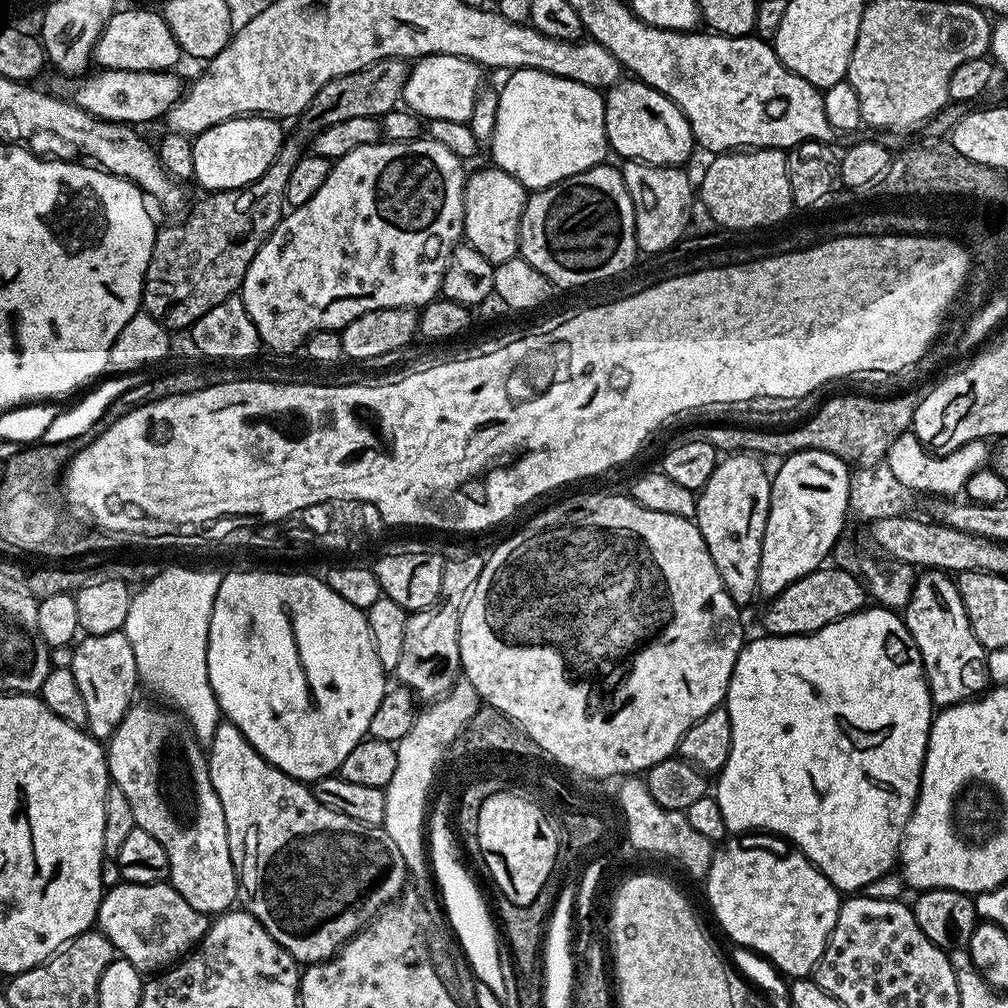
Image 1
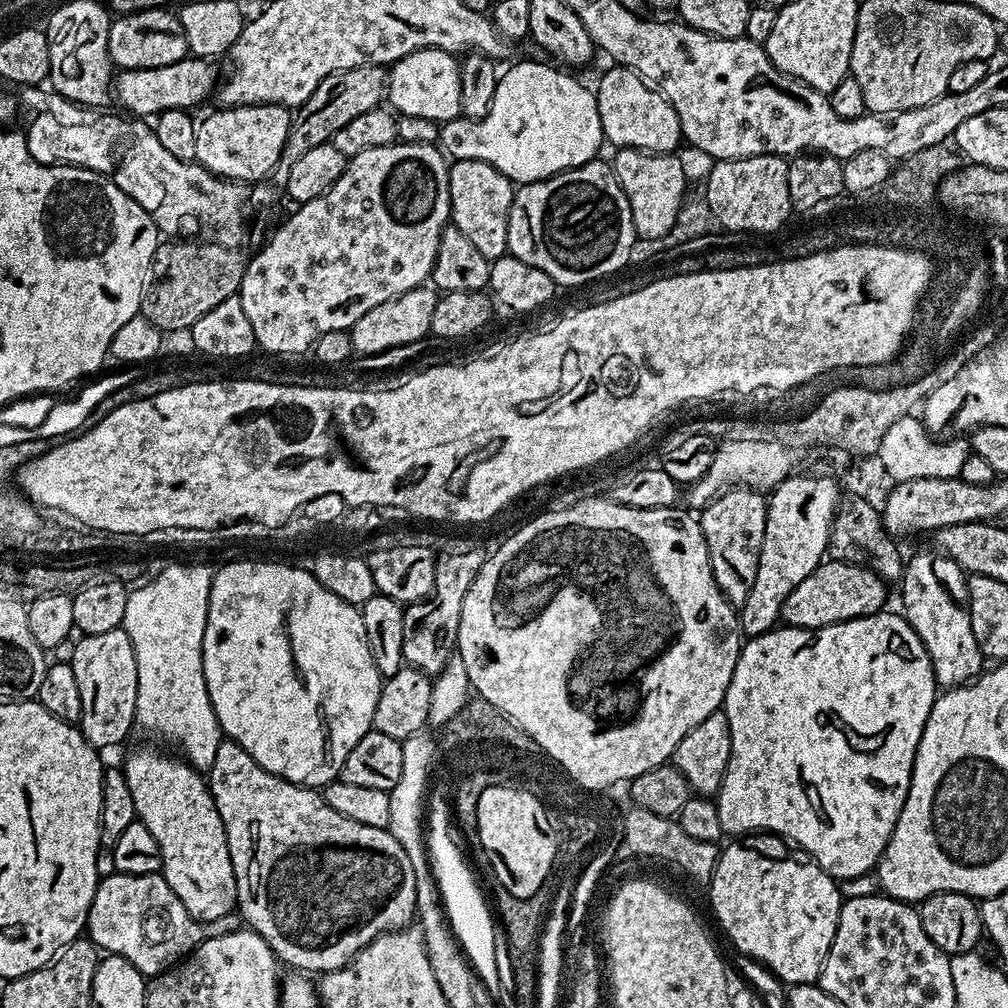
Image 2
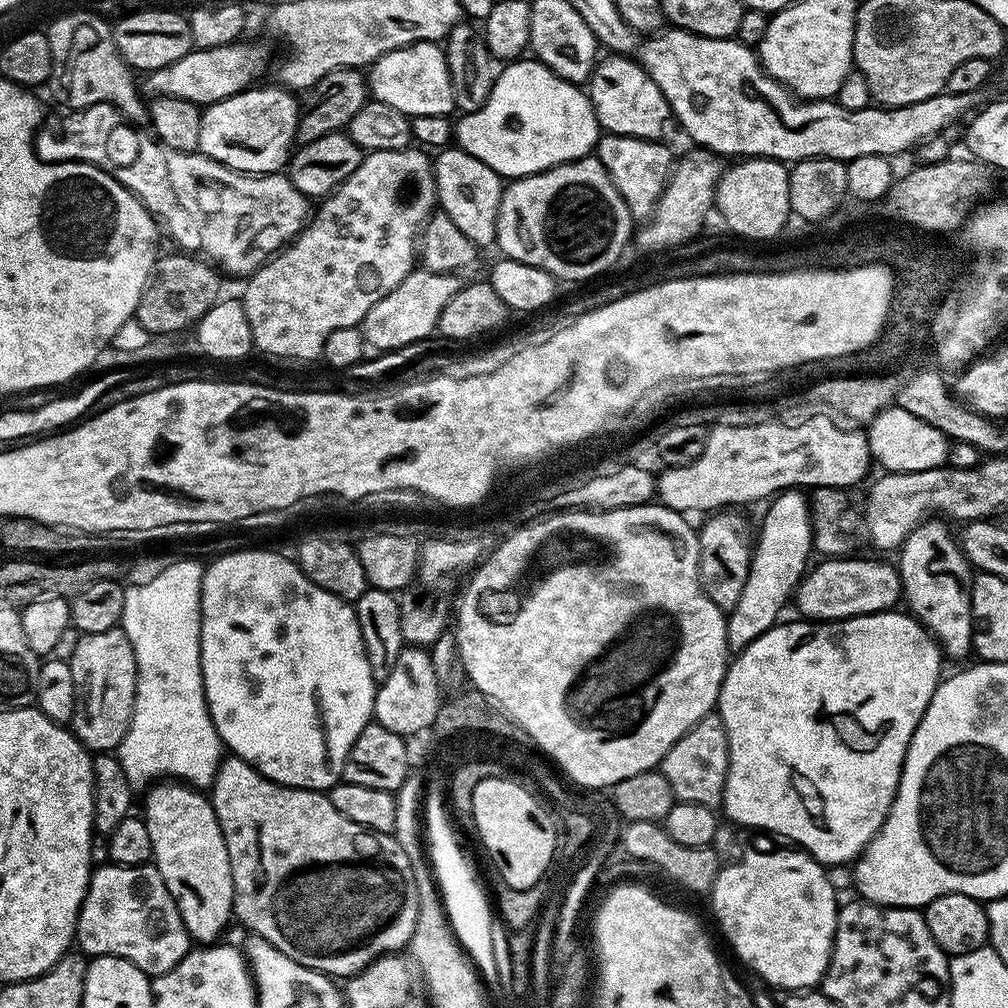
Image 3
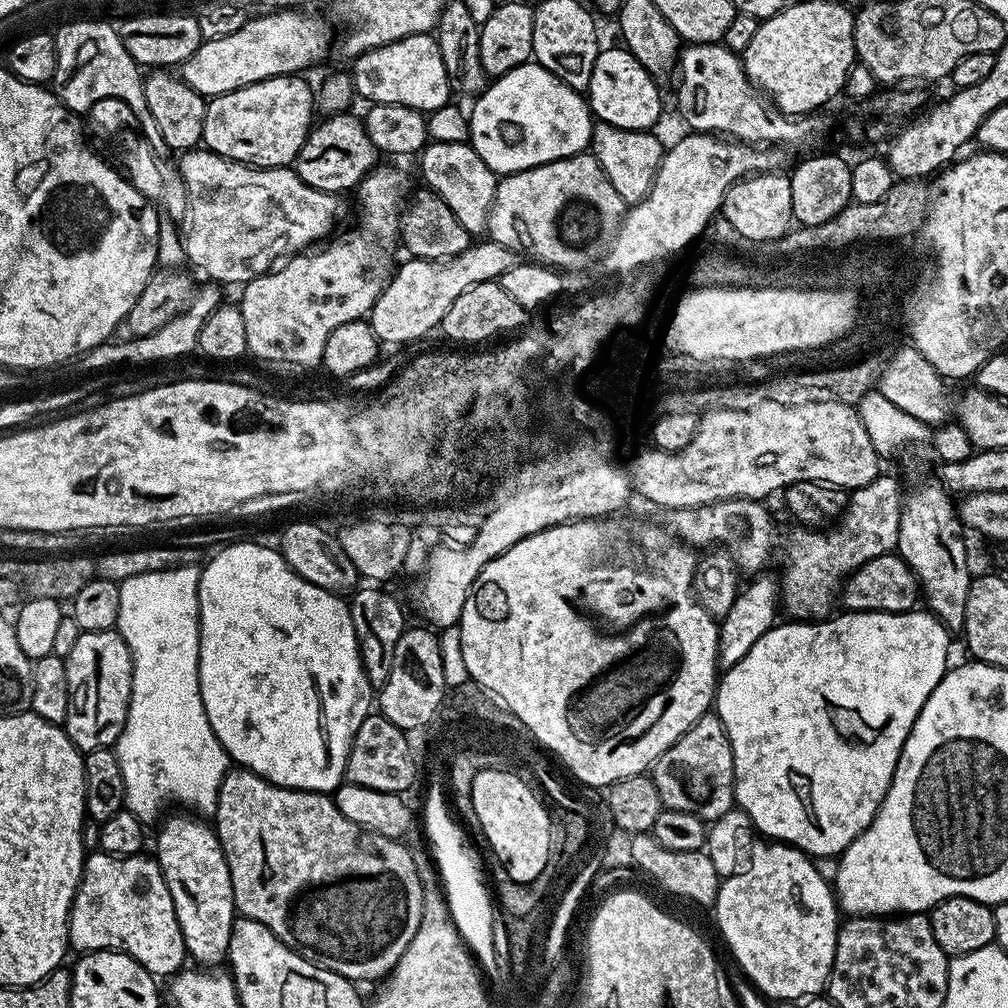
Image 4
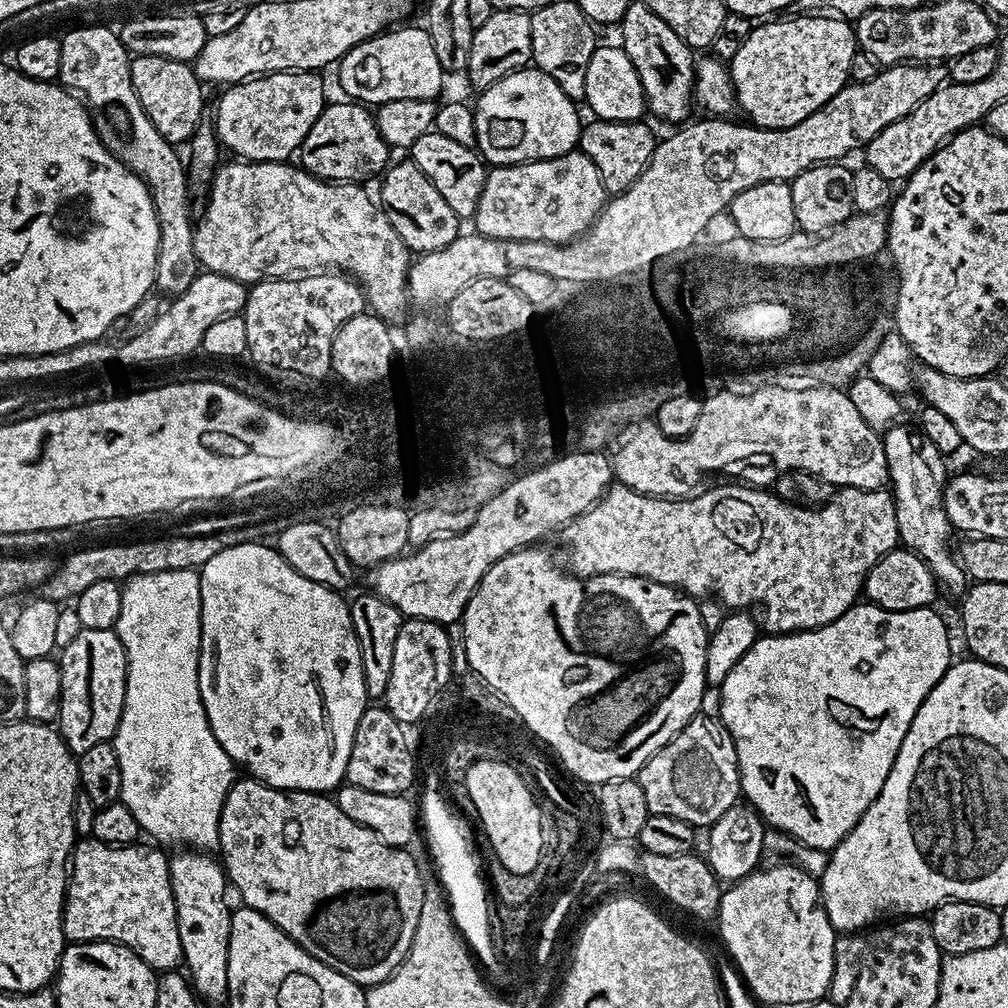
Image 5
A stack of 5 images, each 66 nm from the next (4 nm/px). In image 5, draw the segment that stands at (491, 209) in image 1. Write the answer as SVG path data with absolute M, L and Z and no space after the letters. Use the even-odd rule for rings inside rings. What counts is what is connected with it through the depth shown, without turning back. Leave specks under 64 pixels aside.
M433 130L422 134L422 138L414 142L410 149L410 158L418 166L418 170L422 170L422 174L426 174L430 182L434 182L438 194L446 198L450 210L454 210L456 216L475 217L478 200L482 198L482 188L489 174L486 161L479 151L458 146L458 142L446 138L446 134L438 134Z

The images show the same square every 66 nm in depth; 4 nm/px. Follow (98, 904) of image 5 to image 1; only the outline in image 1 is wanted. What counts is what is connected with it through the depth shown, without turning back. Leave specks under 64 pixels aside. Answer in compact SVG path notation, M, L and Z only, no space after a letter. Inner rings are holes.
M171 883L162 884L116 884L107 889L100 900L96 924L98 931L116 947L117 953L123 959L129 960L141 973L152 974L157 970L167 969L177 963L185 954L192 951L199 944L201 938L208 933L209 917L203 912L194 910L178 890L172 888Z

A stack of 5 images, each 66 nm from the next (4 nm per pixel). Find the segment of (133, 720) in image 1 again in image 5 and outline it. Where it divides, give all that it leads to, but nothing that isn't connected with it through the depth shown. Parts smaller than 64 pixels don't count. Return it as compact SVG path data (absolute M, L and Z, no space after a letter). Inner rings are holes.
M180 850L175 857L171 857L168 869L172 893L176 903L176 917L178 918L178 938L182 938L182 964L192 989L201 997L205 1005L223 1005L228 998L228 963L230 962L230 922L232 912L224 901L226 889L226 873L219 859L199 850Z

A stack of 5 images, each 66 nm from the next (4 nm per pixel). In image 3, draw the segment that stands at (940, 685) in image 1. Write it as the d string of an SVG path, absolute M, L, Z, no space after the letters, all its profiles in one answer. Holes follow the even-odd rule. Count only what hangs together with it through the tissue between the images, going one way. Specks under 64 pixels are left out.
M929 518L919 524L899 549L898 567L904 586L903 603L929 634L936 639L941 653L960 660L972 652L972 577L974 569L960 549L959 539L940 518Z

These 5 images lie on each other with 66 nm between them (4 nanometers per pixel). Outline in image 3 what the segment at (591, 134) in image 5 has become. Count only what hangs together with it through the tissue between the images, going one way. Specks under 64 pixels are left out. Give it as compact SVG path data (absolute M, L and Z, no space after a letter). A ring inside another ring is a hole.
M609 132L597 140L594 154L602 166L606 166L606 174L610 174L610 182L614 182L618 194L622 194L633 221L647 221L655 212L668 177L672 175L674 159L671 150L660 140L643 140Z

